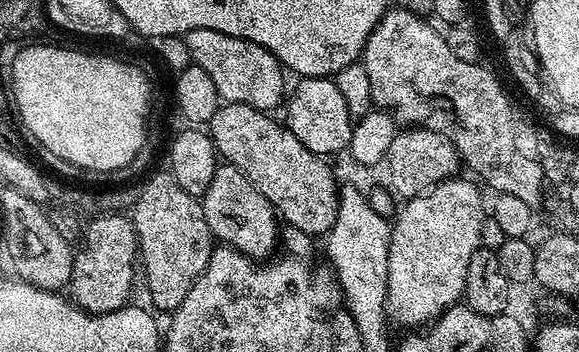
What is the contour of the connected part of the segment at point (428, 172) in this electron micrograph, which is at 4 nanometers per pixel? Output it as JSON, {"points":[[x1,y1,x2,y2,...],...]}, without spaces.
{"points":[[414,125,409,129,399,130,392,145,388,145,385,167,390,174,390,183,394,186,395,193,402,195,403,200,408,200,413,195,422,195,436,184,443,183,445,179,455,178,459,174,460,156,449,134,426,125]]}

